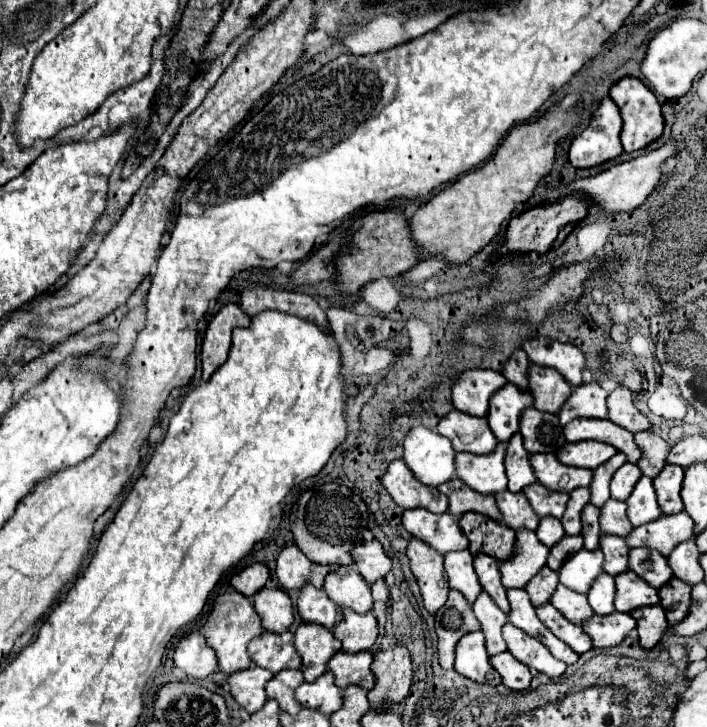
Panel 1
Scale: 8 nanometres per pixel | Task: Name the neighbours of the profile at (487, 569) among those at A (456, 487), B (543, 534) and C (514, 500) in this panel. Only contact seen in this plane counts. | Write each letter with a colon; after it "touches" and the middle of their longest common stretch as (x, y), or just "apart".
A: apart
B: apart
C: apart

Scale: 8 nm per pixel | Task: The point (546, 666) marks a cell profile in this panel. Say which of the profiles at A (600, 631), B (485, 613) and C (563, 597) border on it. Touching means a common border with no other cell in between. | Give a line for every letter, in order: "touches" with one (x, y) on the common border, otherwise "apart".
A: apart
B: touches (503, 636)
C: apart

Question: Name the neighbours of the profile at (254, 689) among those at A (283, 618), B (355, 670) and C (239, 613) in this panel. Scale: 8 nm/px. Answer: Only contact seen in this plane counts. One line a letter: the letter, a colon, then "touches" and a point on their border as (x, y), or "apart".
A: apart
B: apart
C: touches (240, 670)

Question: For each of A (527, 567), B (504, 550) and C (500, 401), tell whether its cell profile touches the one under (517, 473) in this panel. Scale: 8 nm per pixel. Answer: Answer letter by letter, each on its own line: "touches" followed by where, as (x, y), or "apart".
A: apart
B: apart
C: touches (511, 436)

